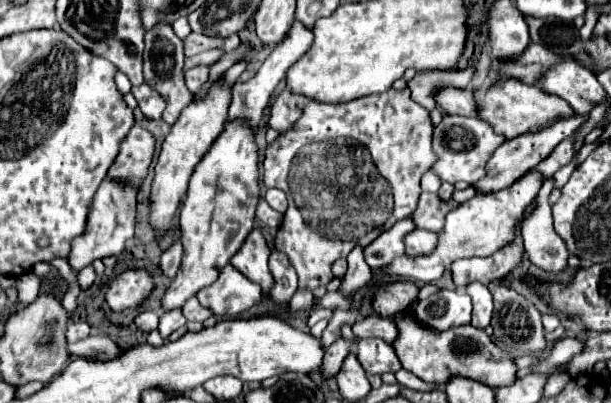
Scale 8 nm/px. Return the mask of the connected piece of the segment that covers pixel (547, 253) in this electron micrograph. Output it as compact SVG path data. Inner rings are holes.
M553 177L543 181L537 193L537 209L523 221L523 243L527 257L533 265L547 273L561 273L567 269L569 251L563 239L553 229L549 193L553 189Z

